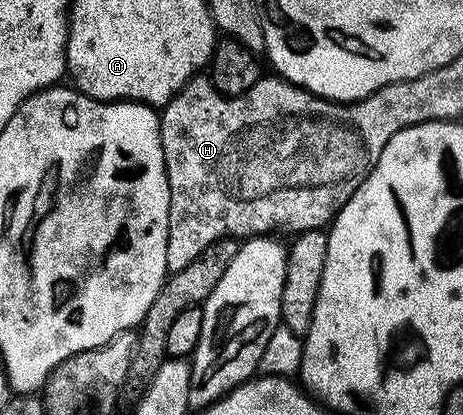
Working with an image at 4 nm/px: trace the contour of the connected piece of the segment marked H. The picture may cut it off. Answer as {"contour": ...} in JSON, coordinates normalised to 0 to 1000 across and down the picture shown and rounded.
{"contour":[[[378,227],[343,267],[346,345],[354,369],[354,402],[363,417],[367,453],[367,511],[363,513],[363,586],[359,588],[359,636],[402,646],[410,627],[425,622],[447,593],[475,573],[533,578],[585,566],[587,554],[687,554],[715,537],[728,504],[749,487],[752,475],[778,448],[773,434],[739,434],[717,443],[661,443],[652,458],[575,458],[553,472],[518,467],[505,443],[484,419],[514,419],[518,400],[540,405],[544,357],[531,357],[523,328],[497,328],[484,318],[475,294],[449,284],[449,265],[402,265],[393,260],[393,231]]]}

